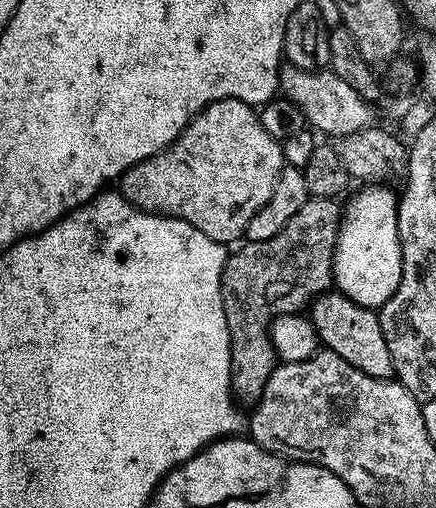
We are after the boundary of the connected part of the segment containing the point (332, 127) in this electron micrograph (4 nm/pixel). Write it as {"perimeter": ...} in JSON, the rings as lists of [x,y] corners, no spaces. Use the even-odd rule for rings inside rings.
{"perimeter":[[[293,65],[283,66],[280,72],[280,91],[302,112],[305,122],[315,132],[323,131],[326,135],[341,137],[371,126],[371,104],[362,99],[360,93],[356,93],[356,89],[348,85],[348,81],[341,79],[332,70],[305,71]]]}

